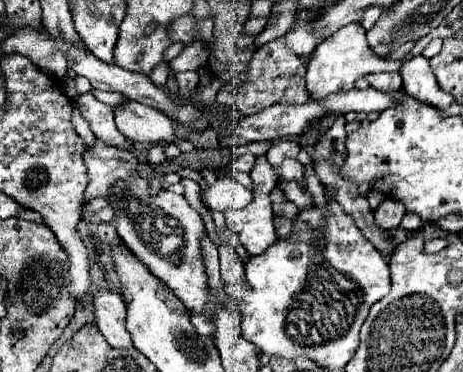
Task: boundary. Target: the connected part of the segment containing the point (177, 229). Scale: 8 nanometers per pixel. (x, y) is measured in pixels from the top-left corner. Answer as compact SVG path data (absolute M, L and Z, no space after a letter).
M96 140L92 148L84 154L84 162L88 168L90 184L86 192L86 200L92 198L106 198L110 200L116 210L114 226L118 236L126 246L136 252L160 280L164 280L176 296L186 304L192 312L202 312L204 304L208 300L206 286L208 276L200 252L200 234L204 232L204 222L200 214L188 204L184 196L172 194L170 190L164 190L158 196L148 194L148 180L142 180L136 172L136 158L132 152L122 148L106 146L102 140Z

